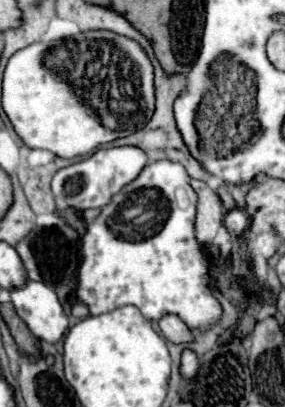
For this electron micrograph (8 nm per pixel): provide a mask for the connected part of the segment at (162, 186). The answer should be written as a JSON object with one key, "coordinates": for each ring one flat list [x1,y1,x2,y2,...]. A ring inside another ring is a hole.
{"coordinates":[[154,161,154,163,148,163,142,173,130,183,126,185,118,195,112,197,112,201,102,209,102,213,96,217,94,223,90,223,86,227,86,235,82,237,82,267,78,271,78,289,76,289,76,295,82,303,86,303,90,307,90,315,102,315,102,313,108,313,108,311,114,311,118,307,124,307,124,305,134,305,142,311,142,315,146,319,152,319,152,321,158,321,162,315,166,313,176,313,188,327,210,327,222,313,220,309,220,303,210,295,212,289,208,287,208,259,206,255,200,251,200,245,196,243,194,239,194,217,196,217,196,193,194,189,190,187,190,177,186,173,186,169,180,165,180,163,174,163,174,161]]}

